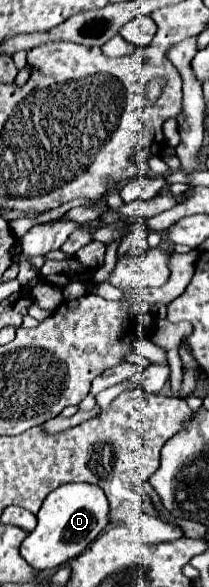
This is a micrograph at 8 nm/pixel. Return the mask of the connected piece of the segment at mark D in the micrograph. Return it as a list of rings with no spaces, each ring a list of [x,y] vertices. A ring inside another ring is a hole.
[[[67,483],[47,495],[37,519],[37,527],[21,545],[21,557],[39,571],[55,569],[81,555],[109,525],[109,501],[99,485]]]

